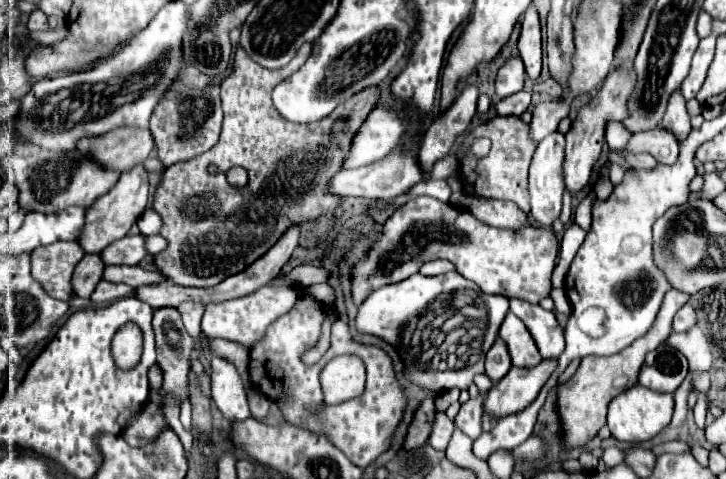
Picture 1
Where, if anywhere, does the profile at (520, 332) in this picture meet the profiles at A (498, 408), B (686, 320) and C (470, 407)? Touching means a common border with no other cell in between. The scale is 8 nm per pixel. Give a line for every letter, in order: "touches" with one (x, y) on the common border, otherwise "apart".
A: touches (527, 367)
B: apart
C: apart

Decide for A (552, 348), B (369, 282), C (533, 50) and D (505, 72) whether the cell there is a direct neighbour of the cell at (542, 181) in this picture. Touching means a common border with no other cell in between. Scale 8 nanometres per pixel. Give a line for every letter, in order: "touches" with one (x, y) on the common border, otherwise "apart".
A: apart
B: touches (541, 227)
C: apart
D: apart

